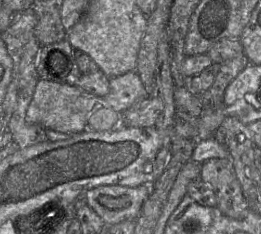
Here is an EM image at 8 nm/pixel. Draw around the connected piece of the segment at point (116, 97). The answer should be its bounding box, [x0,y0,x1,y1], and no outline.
[102,71,148,112]

